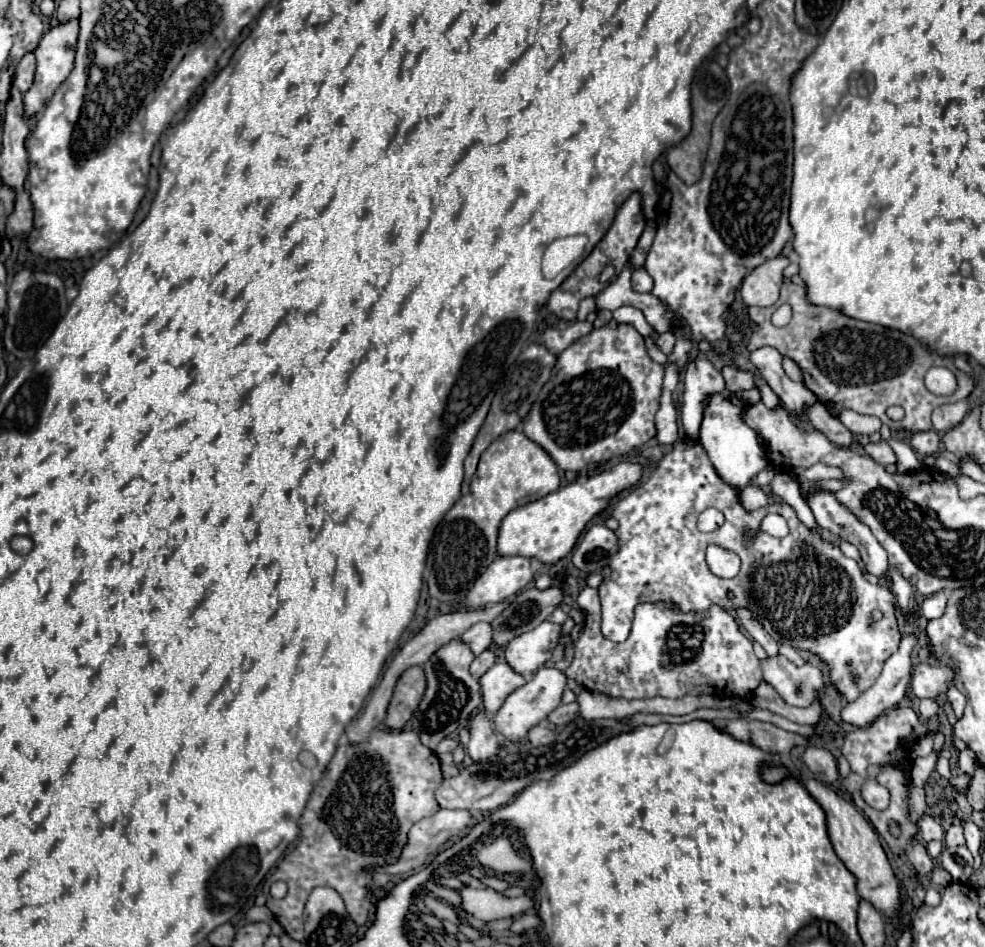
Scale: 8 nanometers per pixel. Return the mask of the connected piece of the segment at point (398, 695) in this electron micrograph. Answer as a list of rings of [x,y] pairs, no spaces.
[[[421,666],[407,668],[395,686],[395,696],[391,698],[391,704],[387,708],[385,726],[391,730],[401,730],[413,712],[417,710],[417,704],[421,702],[425,694],[425,674]]]

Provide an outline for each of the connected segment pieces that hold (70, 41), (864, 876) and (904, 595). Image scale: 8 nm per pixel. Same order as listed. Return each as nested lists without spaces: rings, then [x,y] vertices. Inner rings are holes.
[[[69,20],[65,24],[59,24],[51,28],[39,42],[37,50],[33,52],[37,58],[37,72],[35,72],[35,82],[29,88],[29,92],[23,96],[25,100],[25,114],[37,114],[43,110],[45,102],[55,94],[55,90],[65,82],[69,72],[73,70],[73,58],[75,58],[75,44],[77,44],[77,32],[79,32],[79,22]]]
[[[803,780],[805,788],[809,790],[809,794],[821,804],[821,808],[827,814],[827,832],[829,838],[833,842],[833,848],[837,852],[837,856],[841,858],[841,862],[855,874],[857,882],[857,890],[859,896],[869,902],[873,908],[877,908],[881,914],[893,918],[899,904],[901,904],[901,894],[899,894],[899,882],[893,874],[893,868],[887,860],[887,854],[879,842],[879,836],[875,834],[873,826],[869,820],[863,818],[863,814],[847,800],[843,800],[841,796],[837,796],[831,788],[827,788],[825,784],[821,784],[819,780]]]
[[[893,568],[890,575],[892,581],[891,591],[895,595],[898,608],[906,616],[908,614],[909,599],[914,588],[902,577],[899,569]]]

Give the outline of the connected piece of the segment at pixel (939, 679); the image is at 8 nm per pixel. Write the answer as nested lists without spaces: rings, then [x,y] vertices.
[[[917,662],[911,676],[911,694],[917,698],[937,696],[947,692],[947,688],[953,684],[955,670],[951,666],[931,666]]]

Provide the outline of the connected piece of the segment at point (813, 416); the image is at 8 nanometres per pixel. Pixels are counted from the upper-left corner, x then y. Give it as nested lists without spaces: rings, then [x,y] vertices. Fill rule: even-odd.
[[[817,402],[815,406],[811,406],[811,408],[807,410],[807,416],[809,416],[809,422],[811,422],[821,434],[825,434],[833,444],[837,444],[837,446],[841,446],[841,448],[849,448],[849,446],[855,444],[855,438],[853,438],[851,430],[847,430],[837,418],[833,418],[821,402]]]

